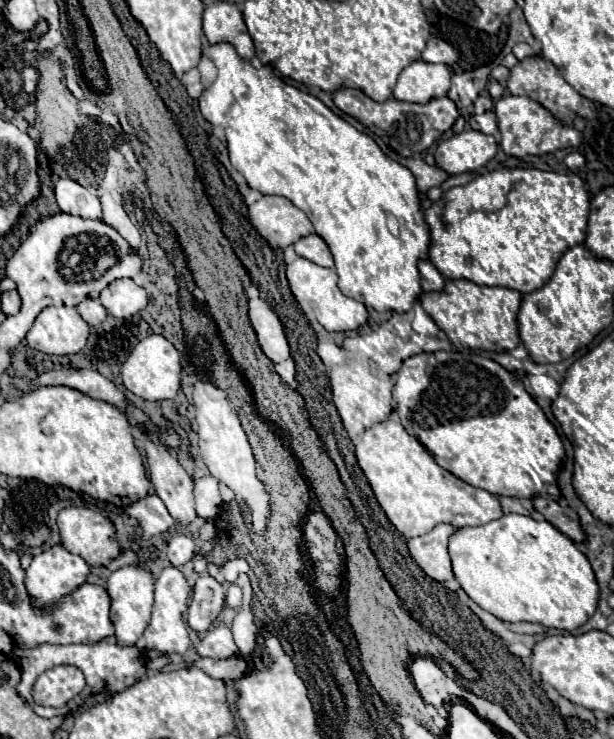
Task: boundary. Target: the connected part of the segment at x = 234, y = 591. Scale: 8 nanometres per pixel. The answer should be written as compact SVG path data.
M230 583L226 589L226 603L230 607L240 607L242 603L242 589L236 583Z

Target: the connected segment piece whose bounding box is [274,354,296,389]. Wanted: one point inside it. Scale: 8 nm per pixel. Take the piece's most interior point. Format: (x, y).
(287, 370)

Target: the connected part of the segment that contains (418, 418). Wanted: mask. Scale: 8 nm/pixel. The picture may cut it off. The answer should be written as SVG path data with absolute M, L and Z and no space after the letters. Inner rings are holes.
M460 351L418 353L402 361L392 395L404 429L432 453L442 469L462 481L492 495L508 495L518 499L531 499L544 487L544 483L556 481L564 459L564 445L556 427L528 395L522 381L496 361Z

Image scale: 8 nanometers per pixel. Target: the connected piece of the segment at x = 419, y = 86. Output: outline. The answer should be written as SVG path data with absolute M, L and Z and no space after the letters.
M414 61L410 63L398 77L398 83L394 87L394 97L400 101L410 103L428 103L430 99L444 97L450 89L450 71L442 63L426 63L426 61Z

